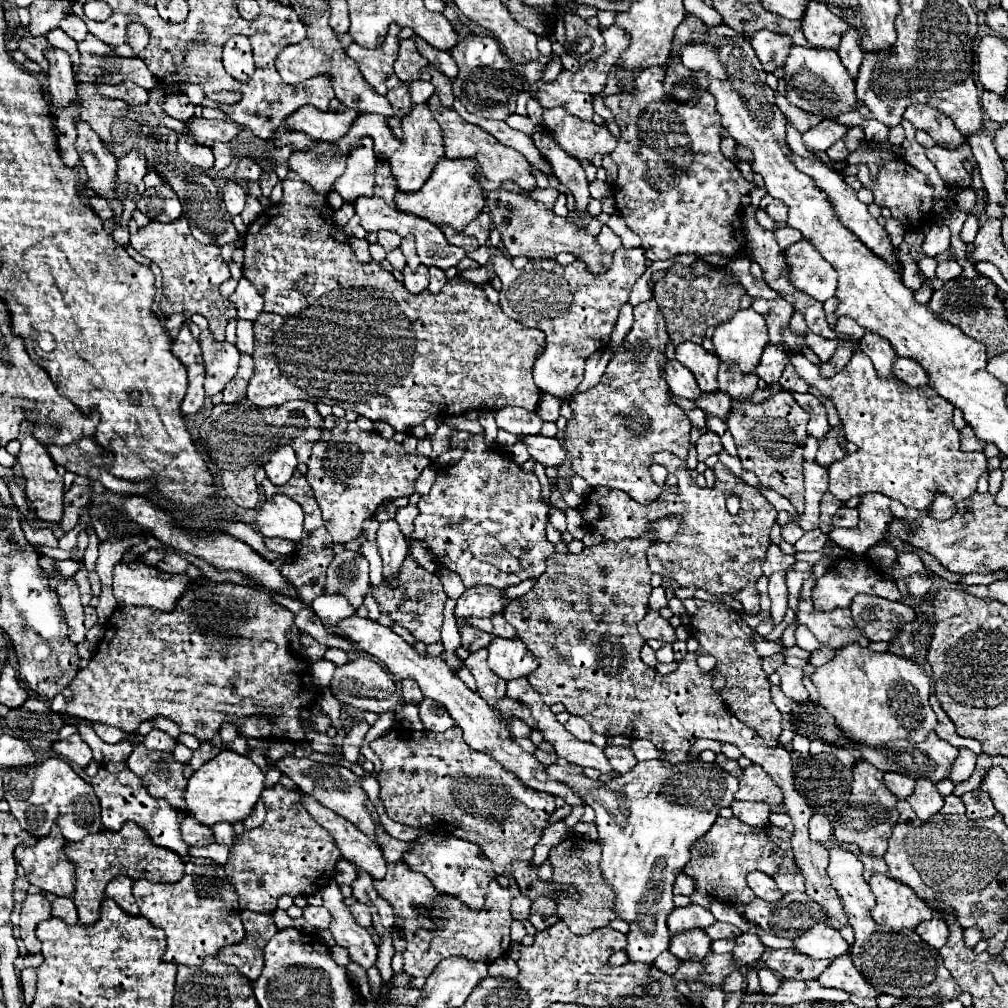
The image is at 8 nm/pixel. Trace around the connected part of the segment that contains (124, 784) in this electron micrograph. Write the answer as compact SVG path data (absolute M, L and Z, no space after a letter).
M101 762L99 772L91 778L91 786L95 790L95 796L99 798L101 804L101 822L107 830L117 832L125 822L135 822L145 834L153 840L153 844L167 848L181 858L189 856L189 844L181 838L181 822L177 818L177 812L165 804L165 800L153 800L149 796L143 780L133 774L125 762Z

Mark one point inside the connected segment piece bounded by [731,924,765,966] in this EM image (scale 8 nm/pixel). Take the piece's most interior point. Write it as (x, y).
(748, 948)

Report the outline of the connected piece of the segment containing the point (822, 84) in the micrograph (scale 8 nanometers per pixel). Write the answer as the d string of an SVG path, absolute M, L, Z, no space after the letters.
M791 46L783 68L787 82L787 100L803 112L835 120L837 116L847 114L857 106L855 82L851 80L849 72L845 72L845 66L841 64L835 50Z

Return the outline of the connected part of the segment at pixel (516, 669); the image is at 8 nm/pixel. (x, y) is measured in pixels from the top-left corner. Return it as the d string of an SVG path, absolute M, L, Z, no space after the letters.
M493 638L489 646L489 668L503 680L513 680L531 674L539 666L537 658L521 640Z

